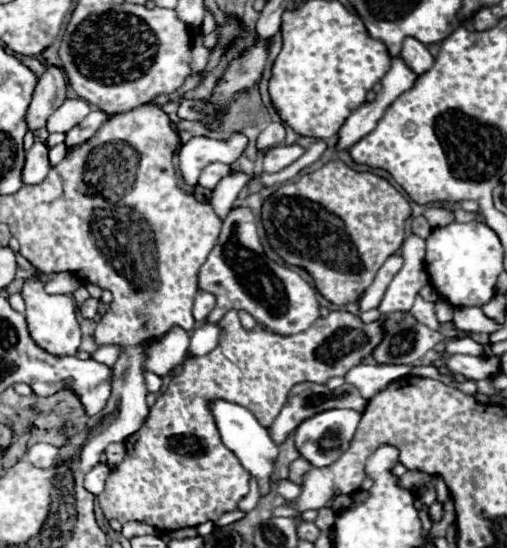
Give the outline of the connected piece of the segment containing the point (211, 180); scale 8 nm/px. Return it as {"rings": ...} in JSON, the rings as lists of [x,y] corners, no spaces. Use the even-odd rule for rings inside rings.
{"rings":[[[210,163],[202,173],[200,173],[200,179],[198,179],[198,185],[206,187],[206,189],[214,189],[216,183],[230,173],[230,167],[224,165],[224,163]]]}

